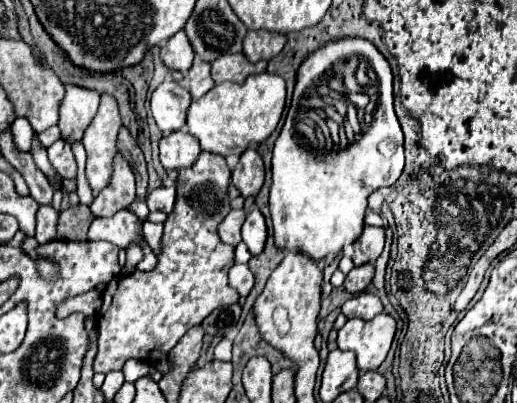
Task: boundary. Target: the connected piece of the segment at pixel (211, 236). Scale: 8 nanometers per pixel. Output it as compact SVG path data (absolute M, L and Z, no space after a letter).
M202 151L198 161L180 171L178 177L178 197L176 207L164 223L164 235L160 241L158 263L152 271L134 271L130 275L120 275L106 285L102 293L102 309L98 315L98 355L94 359L94 371L108 373L122 369L128 359L140 359L154 363L158 371L168 371L168 353L180 341L180 337L194 325L200 325L216 307L226 307L238 301L236 291L228 285L228 269L234 265L234 247L220 241L216 227L228 215L228 189L230 169L226 159L214 153Z

